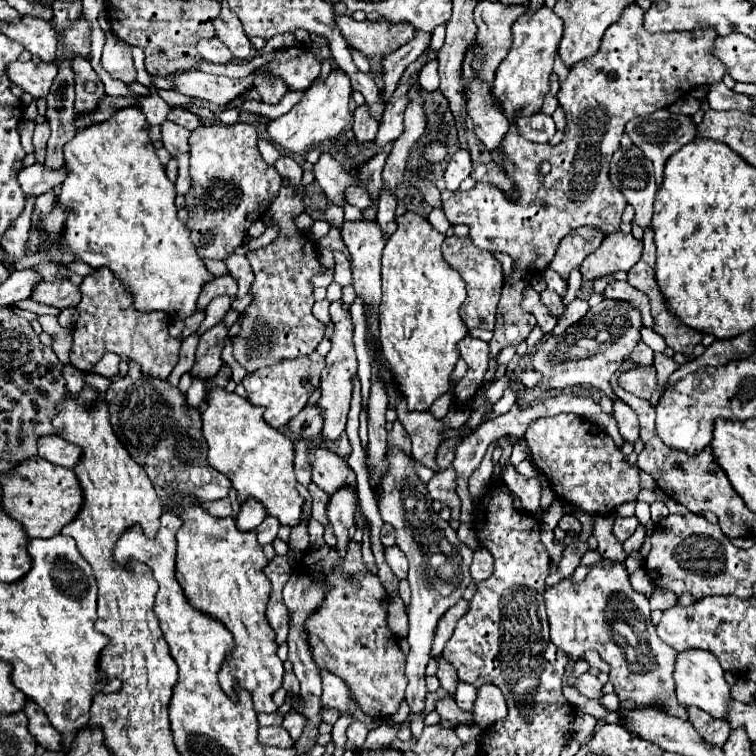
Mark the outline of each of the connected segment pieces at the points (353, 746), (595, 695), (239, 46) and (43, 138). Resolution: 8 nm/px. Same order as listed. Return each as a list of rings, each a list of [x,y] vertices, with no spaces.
[[[353,721],[353,723],[349,725],[349,729],[347,729],[347,749],[349,749],[349,751],[361,751],[367,733],[369,733],[369,729],[365,727],[365,723]]]
[[[583,673],[579,679],[577,679],[577,685],[575,685],[575,689],[581,693],[581,695],[585,695],[587,699],[601,699],[601,695],[603,695],[603,685],[599,683],[599,679],[595,677],[595,675],[591,675],[591,673]]]
[[[223,1],[221,7],[223,9],[221,9],[219,19],[213,23],[215,31],[217,31],[217,37],[231,49],[231,53],[237,59],[247,59],[251,55],[251,41],[245,35],[237,15],[233,15],[233,11],[229,11],[227,1]]]
[[[39,123],[39,125],[35,127],[35,135],[33,135],[35,155],[37,155],[37,161],[39,161],[39,163],[43,163],[43,159],[45,159],[47,139],[49,139],[49,125],[47,125],[47,123]]]

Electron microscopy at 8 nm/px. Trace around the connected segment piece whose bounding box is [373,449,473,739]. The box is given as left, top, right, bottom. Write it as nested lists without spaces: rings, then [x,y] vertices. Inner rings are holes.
[[[389,449],[387,451],[389,471],[385,479],[373,487],[379,495],[377,505],[385,523],[391,523],[397,531],[397,547],[409,559],[409,585],[411,585],[411,603],[407,607],[409,615],[409,635],[407,641],[411,651],[407,655],[407,693],[405,701],[409,703],[409,729],[413,739],[417,739],[423,731],[423,711],[425,711],[425,667],[431,653],[431,641],[435,635],[437,621],[441,615],[463,597],[465,587],[473,581],[469,575],[473,551],[457,539],[457,533],[449,527],[449,523],[441,521],[439,515],[431,507],[431,497],[427,493],[427,485],[419,479],[415,465],[411,463],[411,455],[405,451]],[[449,579],[459,579],[459,585],[449,593]]]

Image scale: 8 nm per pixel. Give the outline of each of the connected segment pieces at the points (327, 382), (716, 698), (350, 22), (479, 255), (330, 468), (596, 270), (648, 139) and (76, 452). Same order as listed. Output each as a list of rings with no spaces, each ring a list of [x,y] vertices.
[[[333,301],[331,303],[331,319],[333,319],[333,347],[329,351],[329,355],[325,357],[327,367],[321,373],[321,399],[317,401],[317,405],[321,405],[323,409],[323,419],[325,419],[325,427],[323,427],[323,437],[325,439],[337,439],[347,425],[347,413],[349,413],[349,403],[351,403],[351,395],[353,395],[353,377],[357,373],[357,357],[355,357],[355,347],[353,347],[353,321],[351,321],[351,313],[349,309],[343,307],[343,301]]]
[[[689,649],[685,653],[679,653],[673,679],[677,685],[677,701],[681,705],[687,705],[687,707],[695,705],[715,719],[727,719],[729,717],[731,685],[725,681],[725,671],[717,663],[715,655],[711,655],[709,651],[701,651],[701,649]]]
[[[335,15],[337,27],[341,29],[345,41],[361,51],[363,55],[391,55],[397,47],[403,47],[413,39],[413,27],[409,23],[389,23],[389,19],[379,17],[377,21],[355,21],[353,17]]]
[[[447,237],[441,247],[445,263],[449,263],[451,269],[455,269],[465,285],[467,285],[467,299],[461,305],[461,317],[467,323],[469,329],[481,327],[481,329],[493,329],[495,327],[495,315],[497,315],[497,303],[501,297],[501,287],[503,287],[503,273],[501,273],[501,263],[489,253],[481,251],[473,245],[469,237]]]
[[[313,449],[309,453],[313,463],[313,483],[319,485],[325,493],[333,495],[333,491],[339,491],[341,487],[353,487],[357,489],[355,473],[349,469],[349,465],[323,449]]]
[[[613,233],[607,235],[597,251],[593,251],[583,263],[581,273],[585,279],[599,279],[615,271],[629,271],[643,251],[643,239],[635,239],[633,233]]]
[[[661,109],[661,111],[655,111],[655,113],[651,113],[651,115],[631,119],[631,121],[627,123],[627,127],[625,127],[625,133],[631,137],[631,141],[633,141],[635,145],[641,147],[641,151],[645,153],[645,157],[653,161],[653,165],[655,165],[655,183],[657,183],[657,187],[661,187],[665,161],[667,161],[673,153],[677,153],[683,145],[687,145],[689,141],[695,139],[695,125],[691,123],[691,117],[673,115],[673,113],[669,113],[667,109]]]
[[[57,435],[41,437],[37,445],[39,445],[39,457],[47,459],[53,465],[75,467],[77,459],[81,459],[81,449],[73,447],[73,443],[65,443],[65,439]]]

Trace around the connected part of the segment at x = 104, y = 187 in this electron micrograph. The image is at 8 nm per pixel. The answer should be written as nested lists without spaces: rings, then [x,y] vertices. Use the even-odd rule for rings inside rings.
[[[121,109],[109,121],[101,125],[87,127],[75,135],[65,145],[65,165],[69,175],[61,185],[59,201],[69,209],[65,231],[63,231],[63,247],[65,253],[77,255],[81,261],[91,267],[107,267],[121,279],[123,287],[133,295],[133,307],[141,313],[165,311],[167,315],[175,315],[179,319],[187,319],[197,311],[197,299],[215,275],[207,271],[205,263],[199,259],[197,249],[193,247],[189,235],[189,227],[177,219],[175,207],[175,185],[167,179],[165,167],[155,155],[155,147],[149,141],[149,123],[145,115],[135,109]]]

